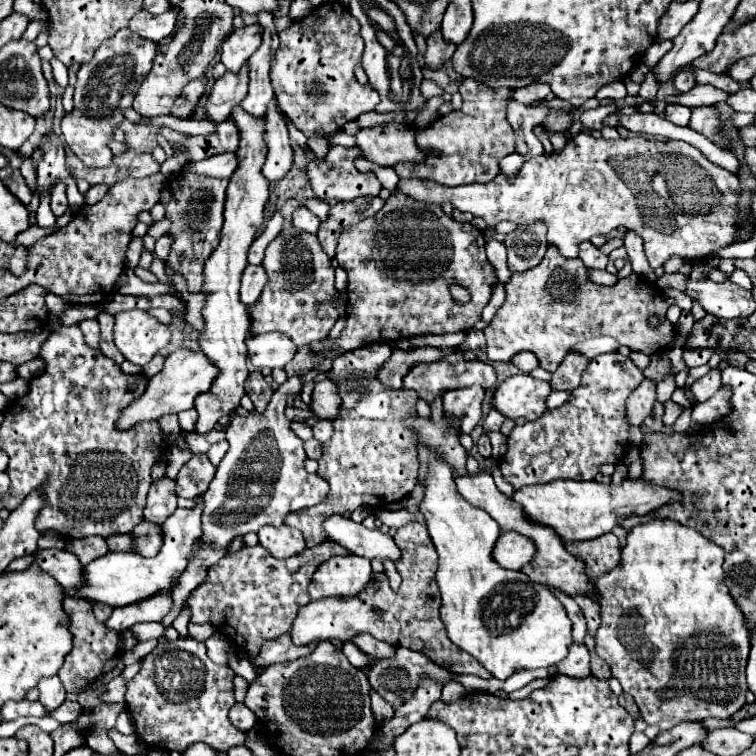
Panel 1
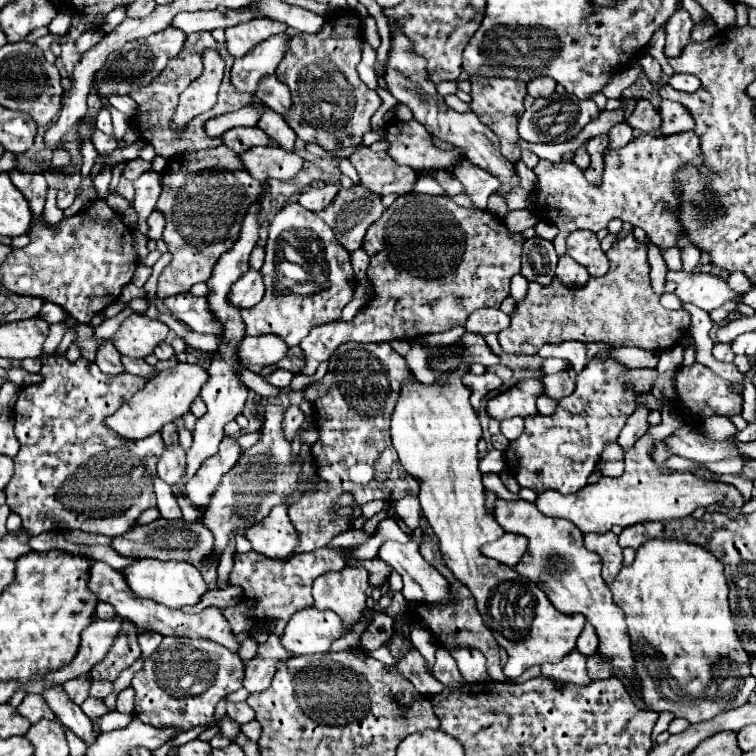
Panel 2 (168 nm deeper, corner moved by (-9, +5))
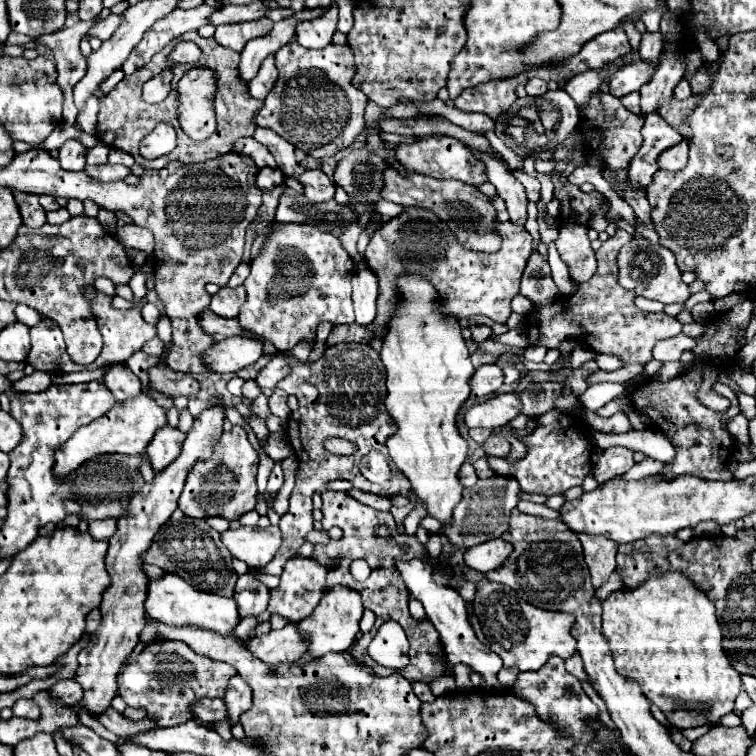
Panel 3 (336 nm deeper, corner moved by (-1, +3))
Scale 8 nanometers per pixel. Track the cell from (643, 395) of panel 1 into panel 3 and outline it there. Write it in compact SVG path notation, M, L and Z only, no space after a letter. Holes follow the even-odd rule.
M607 448L599 462L593 466L593 476L597 484L603 484L615 476L621 476L633 466L633 452L627 448Z

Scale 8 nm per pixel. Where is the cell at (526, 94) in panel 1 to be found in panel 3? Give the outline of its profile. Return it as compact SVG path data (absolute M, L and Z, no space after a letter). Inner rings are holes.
M531 78L525 88L527 88L529 96L543 96L547 92L547 82L539 80L539 78Z

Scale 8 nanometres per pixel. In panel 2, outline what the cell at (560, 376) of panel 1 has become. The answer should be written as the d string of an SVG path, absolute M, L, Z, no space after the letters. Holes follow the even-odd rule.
M561 370L557 374L551 376L543 376L543 386L545 386L545 394L551 398L565 398L567 394L571 394L575 390L575 382L569 378L567 370Z

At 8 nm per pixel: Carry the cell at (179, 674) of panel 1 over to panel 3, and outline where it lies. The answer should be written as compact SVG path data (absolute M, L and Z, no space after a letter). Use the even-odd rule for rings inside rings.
M151 644L147 646L137 660L133 660L131 664L125 664L119 672L119 696L125 700L127 706L131 708L147 708L149 716L159 724L159 726L177 726L181 722L187 722L191 718L189 706L203 696L209 698L223 698L225 696L225 688L227 688L227 680L231 676L237 674L235 668L231 668L225 662L215 662L215 660L207 660L203 658L203 664L211 664L211 684L201 684L195 676L195 668L191 662L185 662L181 672L177 674L167 674L167 660L183 660L179 654L163 654L159 652L163 644ZM189 674L189 678L185 676Z

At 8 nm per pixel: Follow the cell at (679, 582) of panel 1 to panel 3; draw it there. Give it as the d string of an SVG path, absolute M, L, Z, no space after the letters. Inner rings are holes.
M671 572L671 576L655 576L635 588L635 592L617 590L603 602L603 636L609 642L615 668L621 676L639 684L641 694L655 704L675 728L697 728L717 724L725 714L735 710L735 698L741 692L741 676L733 670L727 652L721 648L721 628L715 606L687 576Z

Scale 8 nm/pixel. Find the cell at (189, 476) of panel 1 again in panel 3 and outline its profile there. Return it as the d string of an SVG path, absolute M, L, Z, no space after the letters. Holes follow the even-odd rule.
M233 426L229 432L221 434L219 442L213 448L213 456L209 460L197 462L187 476L185 488L179 498L179 510L189 518L207 518L207 516L221 516L227 520L239 520L245 512L255 508L257 502L257 466L259 454L251 446L247 432L241 426ZM217 498L229 498L227 502L217 504ZM205 502L205 506L201 504Z

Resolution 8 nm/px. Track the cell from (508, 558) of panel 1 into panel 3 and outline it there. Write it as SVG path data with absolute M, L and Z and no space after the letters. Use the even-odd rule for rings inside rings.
M495 538L467 548L465 564L481 574L487 574L489 570L495 570L499 564L503 564L509 554L511 554L511 544L501 538Z

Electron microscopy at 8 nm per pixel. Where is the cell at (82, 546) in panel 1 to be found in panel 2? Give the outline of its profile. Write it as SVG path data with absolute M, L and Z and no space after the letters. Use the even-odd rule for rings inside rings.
M157 518L155 522L133 526L127 534L121 534L119 538L113 538L111 548L115 552L119 552L121 556L129 556L129 558L157 558L157 560L187 560L187 562L193 562L201 570L201 574L205 578L205 584L209 588L217 588L215 586L217 564L211 570L203 570L203 566L199 566L199 558L203 558L203 554L207 554L207 550L211 550L211 534L207 534L207 528L201 522Z

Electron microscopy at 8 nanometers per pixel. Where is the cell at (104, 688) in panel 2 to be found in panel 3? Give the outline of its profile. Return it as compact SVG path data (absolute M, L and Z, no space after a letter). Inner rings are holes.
M61 680L61 682L53 684L49 694L61 698L67 706L73 706L73 704L81 702L81 698L83 698L83 690L75 680Z

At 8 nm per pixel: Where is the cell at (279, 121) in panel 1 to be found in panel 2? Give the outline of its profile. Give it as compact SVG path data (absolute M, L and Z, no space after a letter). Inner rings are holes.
M275 74L263 78L263 82L259 84L259 90L255 92L255 96L259 96L267 106L271 106L275 112L279 114L287 114L293 106L291 106L291 94L287 90L285 84L281 84Z

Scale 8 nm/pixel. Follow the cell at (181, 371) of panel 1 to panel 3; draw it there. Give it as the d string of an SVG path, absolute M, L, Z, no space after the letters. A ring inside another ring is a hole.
M145 392L135 396L135 400L127 400L127 404L115 404L105 416L93 420L91 424L79 428L71 440L61 444L55 454L55 478L65 478L69 472L77 470L79 464L85 464L87 460L93 460L103 454L125 454L125 456L137 456L143 454L151 438L155 436L157 428L167 424L165 410L155 404L153 398L149 398Z

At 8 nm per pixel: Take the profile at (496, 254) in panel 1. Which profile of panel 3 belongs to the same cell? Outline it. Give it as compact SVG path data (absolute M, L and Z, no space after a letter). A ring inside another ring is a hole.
M517 294L517 296L513 298L511 306L513 306L513 312L517 312L517 314L527 314L527 312L533 310L533 304L531 304L525 296L521 296L521 294Z

